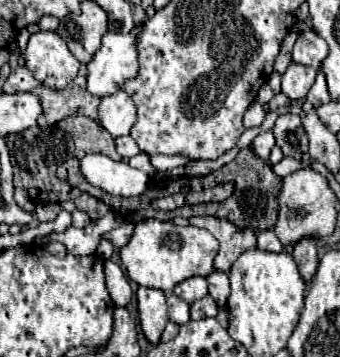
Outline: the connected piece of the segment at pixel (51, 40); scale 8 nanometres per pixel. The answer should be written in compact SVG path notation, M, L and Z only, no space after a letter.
M40 30L30 36L24 50L24 62L28 70L48 88L62 90L72 78L76 78L80 62L68 50L66 42L48 30Z

